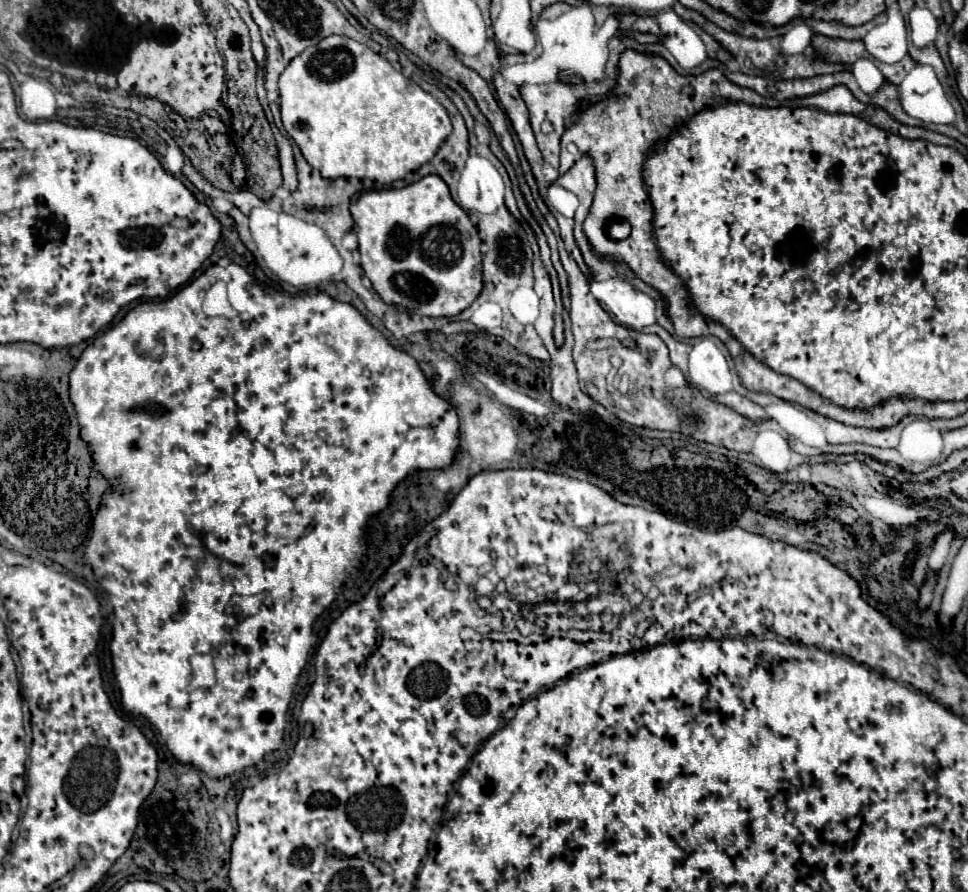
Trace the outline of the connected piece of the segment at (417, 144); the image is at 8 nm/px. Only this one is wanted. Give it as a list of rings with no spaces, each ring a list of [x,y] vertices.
[[[328,35],[318,45],[308,47],[306,51],[302,51],[298,57],[294,57],[290,61],[290,65],[280,75],[280,115],[282,115],[282,123],[284,123],[286,133],[296,141],[296,145],[300,147],[304,159],[314,169],[318,169],[322,173],[322,177],[326,177],[326,179],[358,177],[358,179],[372,179],[372,181],[382,183],[382,185],[388,185],[392,181],[398,181],[408,171],[416,171],[420,165],[424,165],[424,161],[430,161],[434,157],[436,149],[448,137],[448,133],[452,133],[452,125],[450,125],[450,119],[448,119],[446,109],[430,93],[426,93],[412,79],[406,79],[400,71],[396,71],[388,59],[384,59],[378,53],[374,53],[364,43],[358,43],[358,41],[354,41],[350,37],[344,37],[344,35]]]

